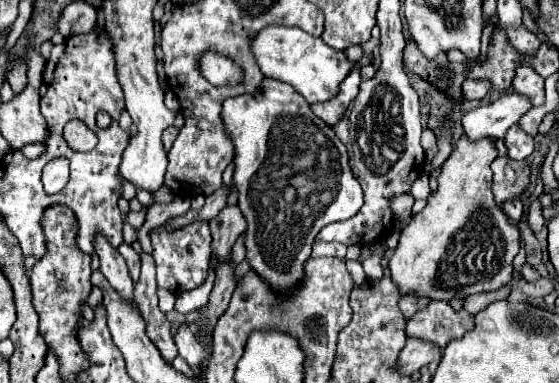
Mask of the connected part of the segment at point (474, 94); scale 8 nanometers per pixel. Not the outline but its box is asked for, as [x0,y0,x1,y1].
[463,80,491,100]

